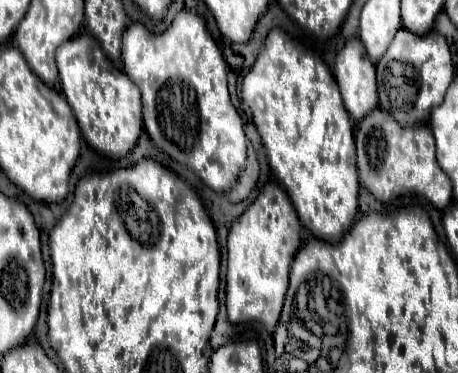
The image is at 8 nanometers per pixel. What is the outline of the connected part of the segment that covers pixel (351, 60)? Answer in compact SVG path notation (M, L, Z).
M350 38L346 46L338 52L336 62L334 62L334 78L340 88L344 106L352 120L360 122L366 114L370 114L378 106L376 98L376 68L372 62L368 62L368 54L364 54L364 46L360 46L358 38Z

